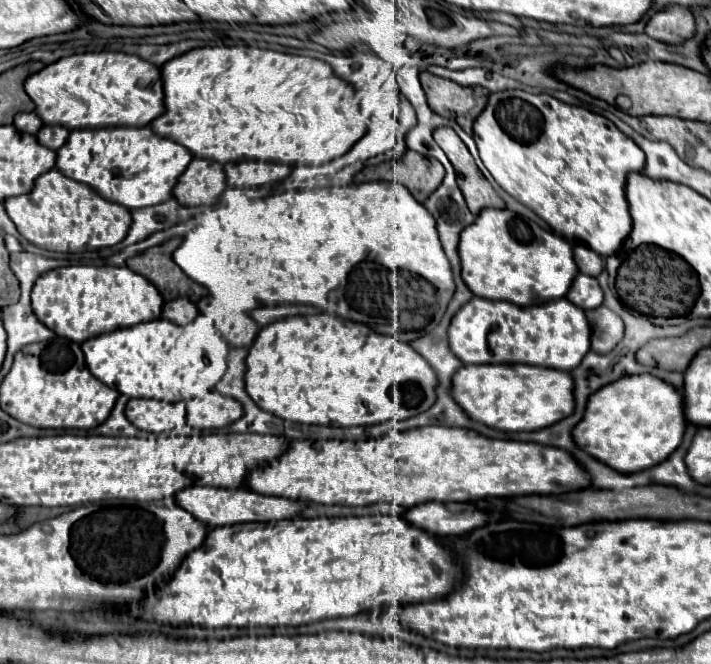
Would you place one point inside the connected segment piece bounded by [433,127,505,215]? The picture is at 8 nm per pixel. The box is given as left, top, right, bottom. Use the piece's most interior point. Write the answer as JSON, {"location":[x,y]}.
{"location":[479,194]}

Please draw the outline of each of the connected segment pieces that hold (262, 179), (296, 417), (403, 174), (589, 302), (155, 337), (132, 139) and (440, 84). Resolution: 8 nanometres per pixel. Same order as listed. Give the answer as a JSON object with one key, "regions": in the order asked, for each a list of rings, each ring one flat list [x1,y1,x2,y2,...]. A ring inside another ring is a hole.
{"regions":[[[239,161,225,163,225,177,229,187,257,187,265,183,275,183,291,173,289,165,267,163,267,161]],[[337,315,289,317,263,327,245,363,251,399,295,423,375,425,415,417,435,403,437,375,411,345]],[[407,151,401,161,391,161,389,165,385,179,405,185,419,203,423,203,441,185,445,175,445,169,437,159,423,157,415,151]],[[579,273,567,293,567,299,581,309,595,309,603,303,603,291,595,277]],[[199,315,189,325,175,325,165,319,137,323,133,327,125,327,125,329,119,329,113,333,93,337,93,339,85,341,81,345,81,349,85,353,89,371,97,379,101,379,105,385,117,389,119,393,123,393,127,397,153,397,153,399,169,401,169,403,189,401,201,393,211,391,227,371,227,353,229,353,227,341,219,335,213,321,205,315]],[[105,127,71,131,67,143,57,151,55,167,69,179,87,183,103,199,139,209,171,199,171,189,191,159,193,155,183,145,155,135,151,127]],[[427,71,421,73,421,85,425,87,429,107,447,119,455,119,471,135,471,125,485,109,487,95,477,95,473,87,463,87]]]}

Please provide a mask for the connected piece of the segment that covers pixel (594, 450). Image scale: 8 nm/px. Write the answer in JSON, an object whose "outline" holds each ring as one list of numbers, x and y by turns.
{"outline":[[645,373,633,377,627,375,625,379,617,379,617,383,595,391,589,397,585,417,581,419,581,423,577,423,577,429,573,429,573,439,581,449,607,463,609,467,621,473,637,473,665,461,681,445,685,427,687,423,685,419,681,419,681,391,677,391,671,383,665,383,663,379]]}

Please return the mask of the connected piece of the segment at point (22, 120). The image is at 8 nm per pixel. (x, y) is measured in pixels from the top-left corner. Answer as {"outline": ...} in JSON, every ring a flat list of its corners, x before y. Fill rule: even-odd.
{"outline":[[17,113,13,125,15,125,19,131,29,133,29,135,35,135,35,133,43,127,41,119,39,119,35,113]]}

